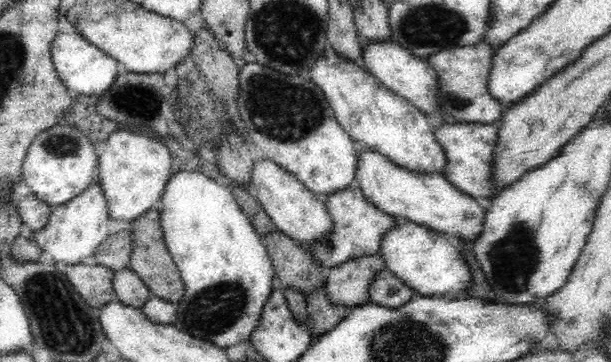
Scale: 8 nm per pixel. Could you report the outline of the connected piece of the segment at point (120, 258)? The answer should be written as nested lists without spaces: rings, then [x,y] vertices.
[[[121,230],[109,235],[92,253],[95,263],[119,271],[129,266],[133,234],[131,230]]]

